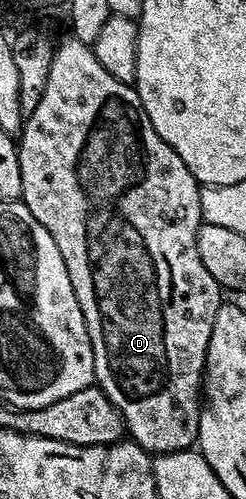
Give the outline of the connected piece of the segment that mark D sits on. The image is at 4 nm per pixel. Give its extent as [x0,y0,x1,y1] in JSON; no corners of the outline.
[16,36,223,456]

